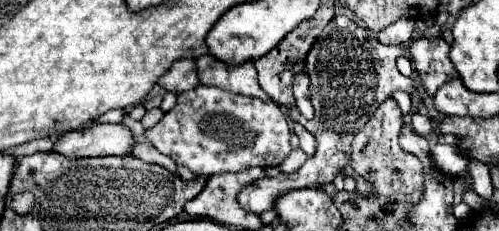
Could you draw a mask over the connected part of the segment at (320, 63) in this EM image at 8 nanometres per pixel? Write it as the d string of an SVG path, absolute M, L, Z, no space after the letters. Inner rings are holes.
M336 16L322 30L318 42L306 58L312 106L318 118L304 120L296 108L288 112L294 122L306 122L308 132L316 138L316 154L308 158L296 174L278 174L276 178L264 176L244 186L238 194L238 204L250 214L262 214L264 210L272 210L276 198L284 192L296 188L320 188L330 184L336 174L354 178L354 170L350 170L350 142L354 128L362 128L370 114L384 102L384 98L390 98L394 90L416 90L415 80L404 76L396 68L396 58L404 56L404 52L404 46L384 46L378 40L368 38L366 30L356 26L350 18Z

